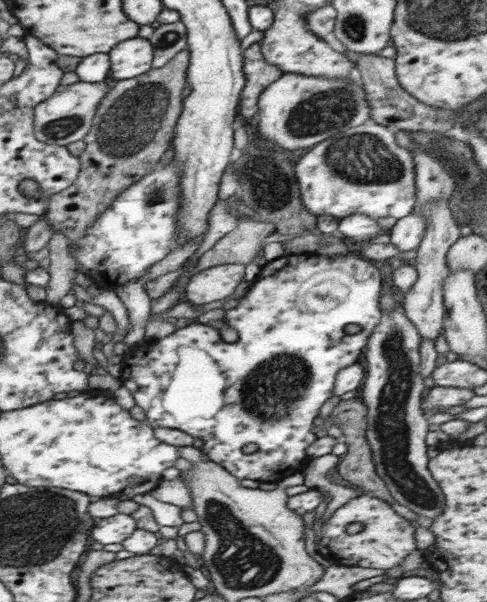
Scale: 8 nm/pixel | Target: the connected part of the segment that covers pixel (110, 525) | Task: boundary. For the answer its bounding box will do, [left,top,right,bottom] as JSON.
[92,513,137,544]

